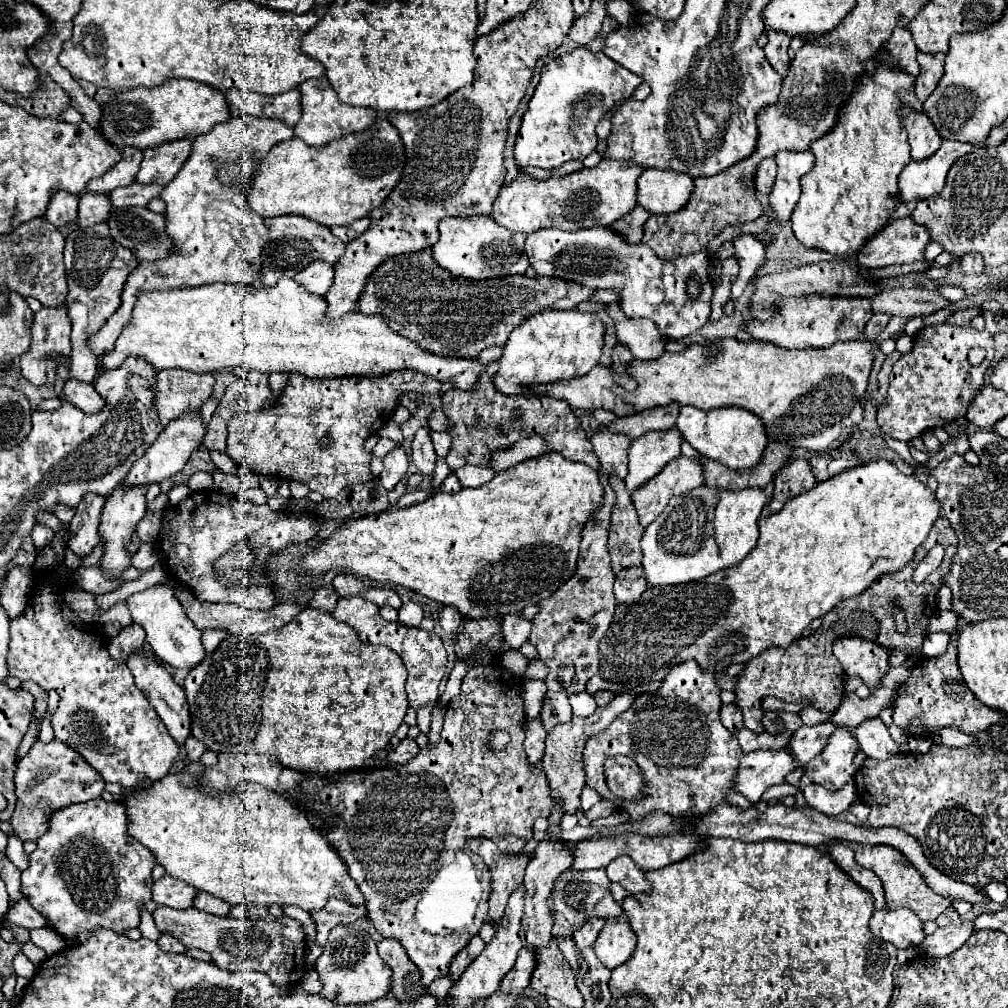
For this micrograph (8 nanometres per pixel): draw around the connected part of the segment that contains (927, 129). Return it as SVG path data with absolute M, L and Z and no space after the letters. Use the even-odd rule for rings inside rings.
M905 105L901 113L903 113L903 125L909 133L913 161L931 157L941 147L941 137L937 135L937 129L931 123L931 119L923 111L915 111L909 105Z

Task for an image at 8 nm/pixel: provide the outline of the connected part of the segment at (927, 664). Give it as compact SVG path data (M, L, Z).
M957 631L951 635L951 645L941 657L925 659L913 667L911 677L899 687L895 703L893 703L893 723L905 735L931 735L943 727L957 727L967 735L975 735L979 731L989 731L997 721L1005 719L1005 713L997 709L989 709L981 705L969 693L961 671L957 667Z

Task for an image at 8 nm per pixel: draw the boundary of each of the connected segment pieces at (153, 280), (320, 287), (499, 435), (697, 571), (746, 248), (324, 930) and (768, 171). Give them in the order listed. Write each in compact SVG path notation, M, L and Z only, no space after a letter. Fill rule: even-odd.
M233 117L229 121L217 123L207 135L199 135L193 141L193 149L189 159L185 161L185 165L181 167L181 171L177 173L177 177L161 191L161 199L165 201L165 233L167 237L173 241L167 259L157 259L157 261L147 261L147 263L139 263L137 269L129 275L129 281L123 289L123 297L121 297L121 305L119 309L105 321L105 325L89 335L87 345L91 347L93 355L97 357L97 361L101 361L101 357L113 349L117 337L121 335L121 329L131 321L131 309L137 301L139 293L145 291L165 291L165 289L177 289L177 287L201 287L201 285L209 285L209 283L257 283L259 281L259 273L261 273L261 253L269 241L269 229L265 229L263 217L259 217L257 213L253 213L253 209L249 207L249 201L245 197L245 187L249 181L245 181L245 177L239 181L237 187L223 187L217 179L215 173L215 165L211 163L211 155L215 155L219 159L219 163L231 163L237 161L241 157L249 157L251 153L257 155L267 155L269 149L279 143L279 141L287 141L293 139L293 127L285 125L285 121L277 121L277 119L263 119L263 117Z
M313 261L303 271L299 271L293 279L299 285L303 285L307 291L313 291L315 295L325 295L333 281L333 265L325 261Z
M489 363L487 369L479 375L475 391L465 393L459 389L449 389L441 397L443 411L433 411L427 417L429 429L447 431L453 439L451 451L447 455L447 463L453 467L453 471L467 465L467 463L485 467L485 465L489 465L489 455L493 451L507 449L515 441L523 439L523 435L529 437L533 433L543 435L549 443L549 449L561 453L565 459L583 461L583 463L591 465L593 469L599 469L597 457L591 449L591 443L589 443L585 431L581 429L579 419L573 415L573 409L565 401L559 401L559 399L547 397L547 395L543 395L543 397L535 397L535 395L531 395L531 397L527 397L527 395L505 397L503 393L497 393L497 389L493 385L495 373L497 373L497 363Z
M699 487L685 495L673 497L665 511L645 529L641 539L643 549L643 571L647 579L647 587L667 587L667 585L679 585L679 583L691 583L697 579L703 579L719 569L737 565L743 561L745 555L757 545L757 521L761 515L761 509L765 505L767 497L761 489L745 489L745 491L719 491L719 489L707 489Z
M743 235L737 237L735 241L735 257L739 259L741 265L741 273L737 283L733 285L731 291L731 301L739 299L743 293L743 287L747 287L749 279L759 271L759 267L765 265L767 257L765 257L765 245L761 241L757 241L753 235Z
M329 899L327 905L321 911L311 913L311 917L317 923L317 939L315 941L321 947L325 947L325 941L327 941L331 929L335 925L349 925L355 919L365 917L365 907L363 905L355 907L355 905L351 905L349 901L343 901L343 899Z
M767 157L759 163L757 175L755 175L755 187L759 193L771 193L775 183L775 173L777 173L777 163L773 157Z

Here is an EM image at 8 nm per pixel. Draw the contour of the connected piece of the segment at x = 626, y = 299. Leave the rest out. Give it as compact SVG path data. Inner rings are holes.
M609 227L579 229L575 233L563 233L561 229L541 229L525 239L525 251L531 267L537 275L561 277L579 281L591 289L617 289L621 293L621 307L631 319L653 319L661 335L669 339L681 339L695 333L709 319L713 287L707 279L709 253L707 249L681 257L675 261L663 261L645 245L627 245ZM691 281L701 285L701 293L693 299L687 293Z

